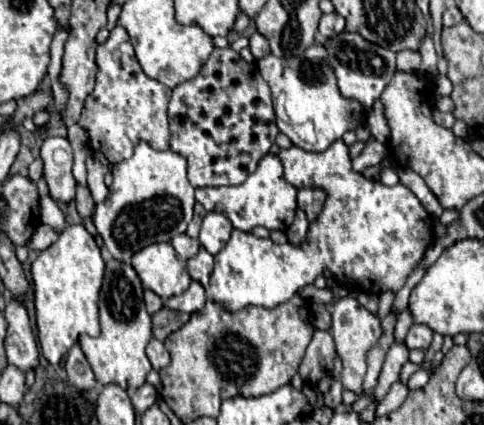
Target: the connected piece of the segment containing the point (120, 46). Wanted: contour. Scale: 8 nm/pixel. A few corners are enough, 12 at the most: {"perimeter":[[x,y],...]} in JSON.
{"perimeter":[[124,28],[98,46],[80,126],[112,164],[166,150],[170,90]]}

